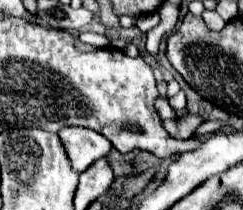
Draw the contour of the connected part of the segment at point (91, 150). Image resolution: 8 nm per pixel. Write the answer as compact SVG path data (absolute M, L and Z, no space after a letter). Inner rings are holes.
M62 128L58 136L68 152L72 170L78 174L112 150L112 144L104 136L88 128Z

